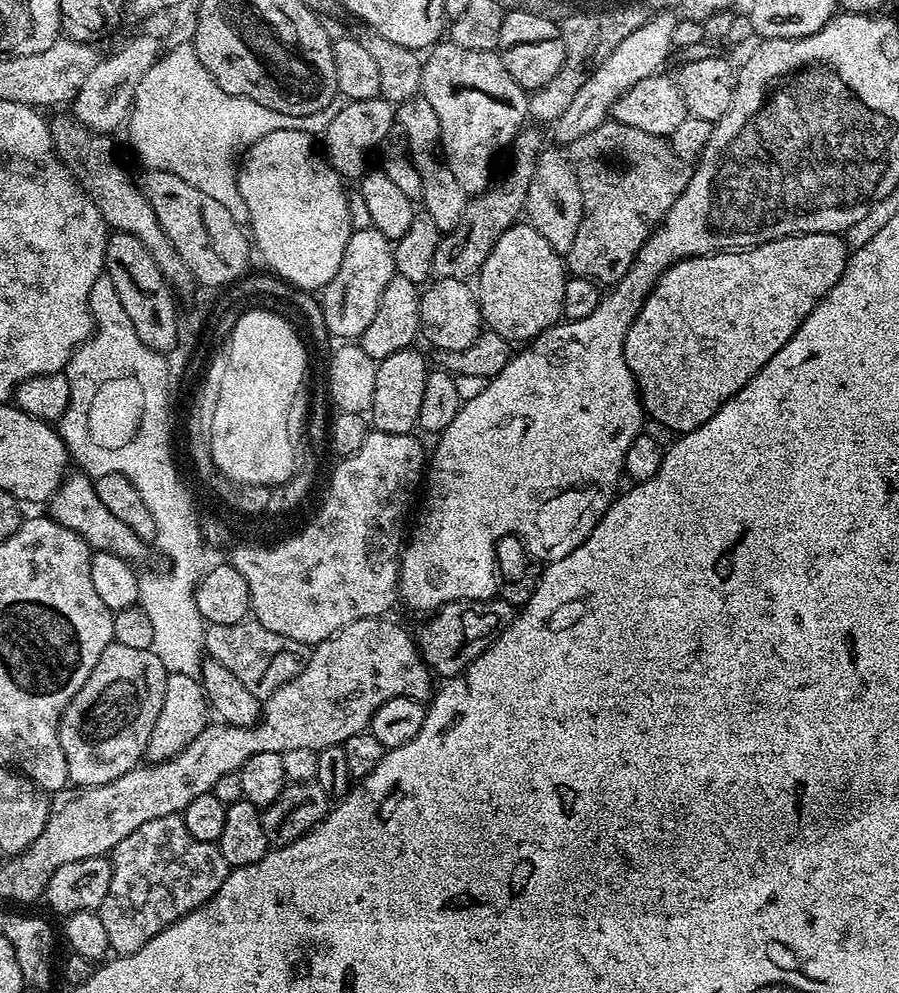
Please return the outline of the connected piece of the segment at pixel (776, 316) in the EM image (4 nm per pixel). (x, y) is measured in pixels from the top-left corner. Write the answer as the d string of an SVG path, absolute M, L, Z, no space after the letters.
M811 232L801 236L783 236L765 244L757 244L755 248L711 252L709 256L688 256L685 260L679 260L677 264L671 264L658 278L654 290L646 298L642 310L624 339L626 366L630 366L636 387L640 389L640 402L645 413L651 419L662 422L662 426L669 428L673 434L693 432L695 428L702 426L731 396L738 394L738 390L742 390L742 386L746 386L750 378L757 376L762 366L766 366L766 362L770 362L770 358L774 358L774 354L778 354L778 350L782 350L786 342L790 342L790 338L798 330L798 326L802 326L804 319L812 313L814 306L818 306L820 299L835 286L838 278L842 278L849 255L850 249L843 235L835 232Z

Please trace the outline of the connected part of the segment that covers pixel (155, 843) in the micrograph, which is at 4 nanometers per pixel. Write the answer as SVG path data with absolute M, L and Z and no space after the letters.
M180 814L154 818L154 822L138 826L134 834L122 838L122 842L118 842L118 846L112 849L110 859L110 890L98 911L102 926L106 926L109 949L118 956L129 956L142 950L142 946L146 946L150 938L162 934L166 926L178 922L187 912L202 907L205 900L209 900L220 889L230 871L226 858L222 858L216 844L190 838L184 817Z

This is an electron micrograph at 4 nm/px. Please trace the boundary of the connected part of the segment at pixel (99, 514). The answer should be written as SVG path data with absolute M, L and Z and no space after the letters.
M76 470L71 474L65 475L64 481L52 499L46 505L47 515L57 520L62 526L74 530L88 544L88 547L97 552L109 552L118 554L118 558L129 562L137 562L148 552L149 545L130 526L124 522L118 522L104 506L102 500L98 498L96 486L93 477L85 474L83 471Z

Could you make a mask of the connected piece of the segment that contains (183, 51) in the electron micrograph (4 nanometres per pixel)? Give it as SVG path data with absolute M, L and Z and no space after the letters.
M191 44L168 48L154 66L146 70L146 78L138 82L126 129L145 169L157 168L186 178L186 182L198 186L202 194L210 194L210 198L229 205L232 217L244 226L248 222L248 211L236 184L238 172L234 164L208 164L208 156L200 156L200 148L208 148L208 140L204 140L208 128L216 128L216 124L208 124L208 112L216 108L216 96L225 94L226 90L214 82L206 66L198 62L198 54Z

